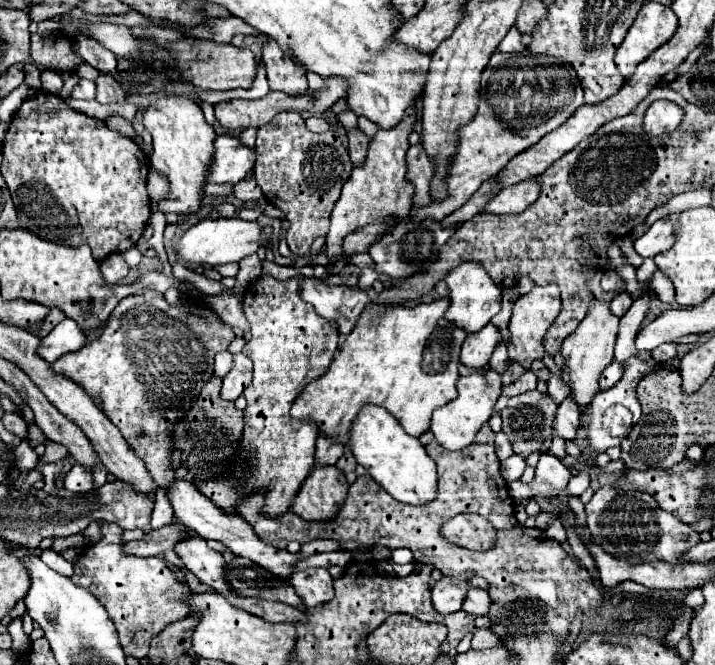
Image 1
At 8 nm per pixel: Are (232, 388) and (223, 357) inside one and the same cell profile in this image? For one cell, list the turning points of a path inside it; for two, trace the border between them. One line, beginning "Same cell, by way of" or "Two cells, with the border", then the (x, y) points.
Two cells, with the border (223, 379), (226, 377), (226, 374), (228, 374), (228, 372), (232, 369), (233, 355)

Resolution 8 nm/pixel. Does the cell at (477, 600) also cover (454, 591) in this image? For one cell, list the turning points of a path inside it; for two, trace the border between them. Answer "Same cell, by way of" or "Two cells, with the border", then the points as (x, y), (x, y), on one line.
Two cells, with the border (444, 578), (451, 581), (462, 581), (467, 584), (467, 592), (465, 595), (465, 600), (462, 604), (462, 609)

